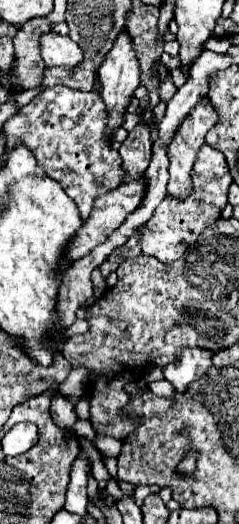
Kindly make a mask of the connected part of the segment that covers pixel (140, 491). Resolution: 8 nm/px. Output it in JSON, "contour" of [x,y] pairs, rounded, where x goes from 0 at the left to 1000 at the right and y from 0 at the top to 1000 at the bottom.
{"contour":[[[556,927],[556,950],[573,954],[573,962],[590,962],[623,943],[665,939],[665,927]]]}

